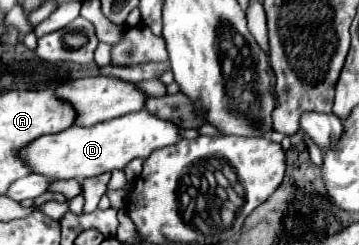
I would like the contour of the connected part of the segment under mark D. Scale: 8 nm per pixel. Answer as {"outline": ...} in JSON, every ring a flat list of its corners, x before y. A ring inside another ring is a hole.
{"outline":[[148,110,126,114,108,122,100,122,94,126,70,126,64,132,40,136,34,144,28,144,22,150,26,164,30,164,32,172,44,174,56,180,68,178,90,178,104,172,124,170,130,160,142,158,146,160,156,148,172,146,182,140,182,128,170,120,162,120]]}

